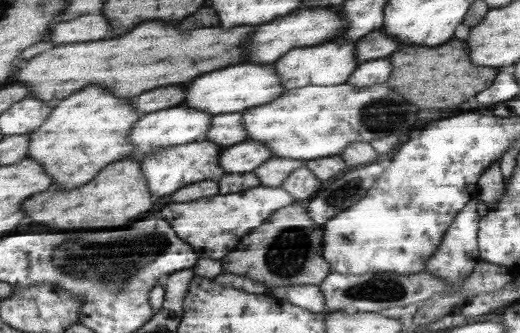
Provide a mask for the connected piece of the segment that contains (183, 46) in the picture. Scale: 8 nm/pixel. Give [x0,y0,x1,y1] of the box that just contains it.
[19,21,253,101]

